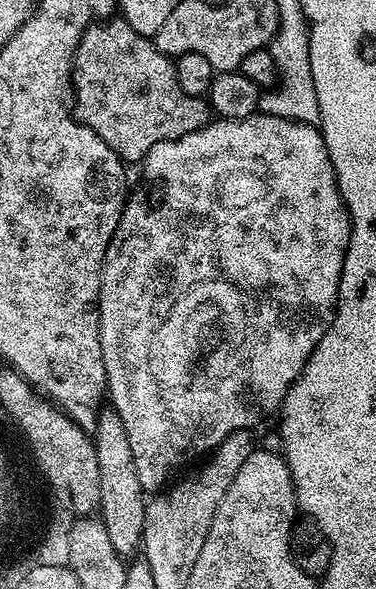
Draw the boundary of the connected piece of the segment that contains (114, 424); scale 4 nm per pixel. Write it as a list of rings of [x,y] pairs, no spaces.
[[[113,407],[101,408],[96,416],[94,430],[94,444],[98,455],[98,479],[100,480],[100,507],[98,510],[99,520],[104,522],[106,535],[110,535],[110,543],[118,555],[128,559],[133,556],[132,552],[141,548],[144,539],[144,506],[146,494],[142,483],[138,483],[138,471],[134,468],[134,454],[130,451],[130,439],[126,439],[126,427],[122,427],[122,419],[118,411]]]

